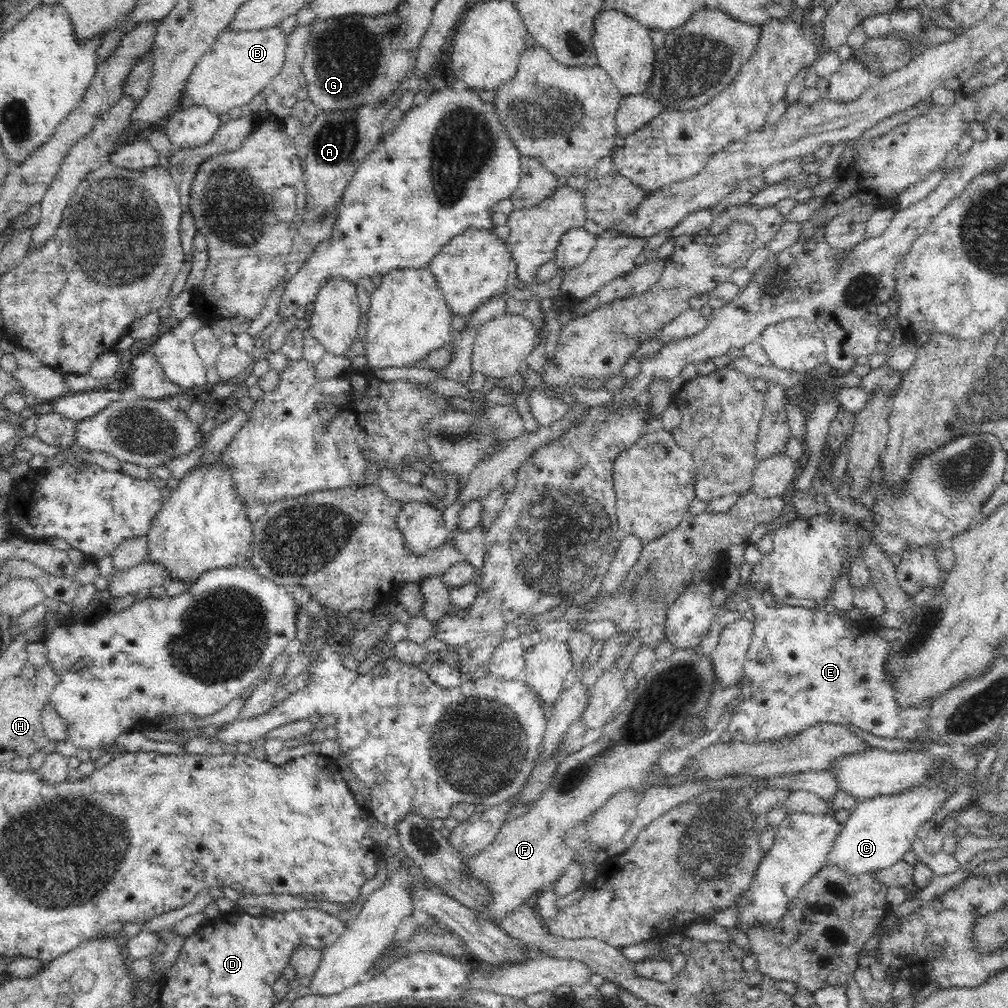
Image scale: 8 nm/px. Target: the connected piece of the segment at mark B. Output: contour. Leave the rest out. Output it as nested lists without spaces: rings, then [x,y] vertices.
[[[279,25],[258,31],[230,31],[216,37],[216,44],[200,58],[190,74],[184,93],[186,104],[207,107],[212,113],[228,113],[235,107],[250,104],[262,90],[271,87],[284,66],[288,36]]]

